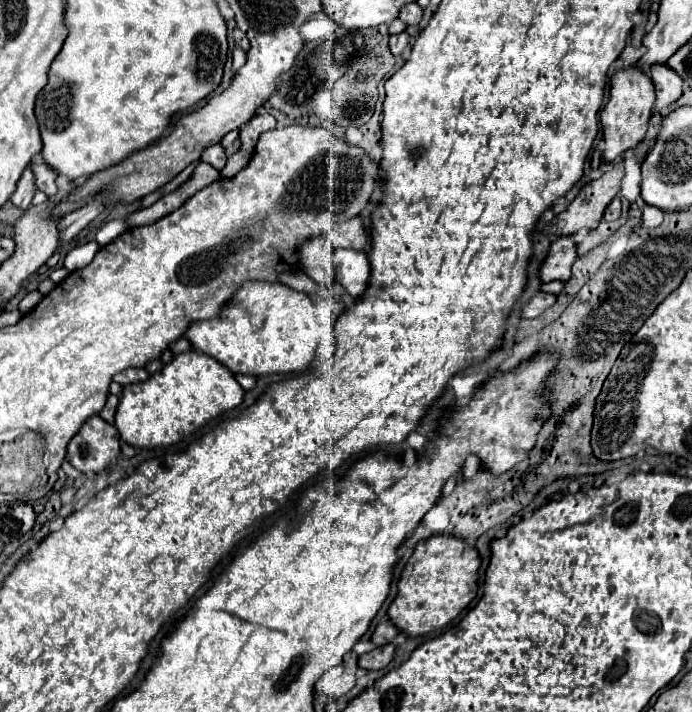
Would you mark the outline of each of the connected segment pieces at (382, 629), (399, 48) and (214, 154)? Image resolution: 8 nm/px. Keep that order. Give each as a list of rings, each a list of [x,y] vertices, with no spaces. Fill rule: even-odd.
[[[383,621],[383,623],[377,625],[371,641],[373,641],[377,647],[381,647],[381,645],[385,645],[385,643],[391,643],[397,635],[399,635],[399,629],[397,629],[391,621]]]
[[[405,31],[399,35],[391,35],[391,39],[389,39],[389,47],[391,47],[393,55],[401,55],[407,45],[409,45],[409,35]]]
[[[221,143],[207,147],[207,149],[203,151],[203,155],[201,155],[201,161],[209,163],[209,165],[211,165],[211,167],[215,167],[217,171],[221,171],[221,169],[225,167],[225,161],[227,161],[227,157],[225,157],[225,151],[223,151]]]

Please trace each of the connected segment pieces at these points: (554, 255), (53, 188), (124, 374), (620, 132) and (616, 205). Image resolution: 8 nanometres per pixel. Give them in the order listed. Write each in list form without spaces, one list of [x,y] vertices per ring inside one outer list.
[[[571,237],[555,239],[549,247],[547,257],[541,263],[539,279],[547,281],[567,281],[571,277],[571,265],[577,259],[577,247]]]
[[[41,155],[33,157],[31,169],[33,169],[35,179],[37,179],[37,189],[43,191],[47,197],[55,197],[55,193],[57,193],[57,185],[55,185],[57,173],[53,173],[53,169],[49,169],[49,165],[41,159]]]
[[[127,369],[127,371],[121,371],[119,375],[115,375],[115,381],[121,383],[121,385],[139,383],[139,381],[145,381],[145,379],[149,379],[149,373],[145,369]]]
[[[627,67],[623,71],[617,71],[611,81],[611,93],[609,103],[601,111],[601,125],[603,125],[603,163],[613,163],[619,155],[623,155],[629,149],[635,149],[637,143],[645,137],[647,123],[653,109],[653,83],[649,75],[639,67]]]
[[[615,197],[609,205],[607,205],[607,209],[605,209],[605,221],[617,221],[621,217],[621,199],[619,197]]]

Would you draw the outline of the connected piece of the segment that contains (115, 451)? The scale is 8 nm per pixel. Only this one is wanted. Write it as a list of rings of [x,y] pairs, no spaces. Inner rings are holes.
[[[99,415],[87,419],[79,433],[71,439],[67,461],[85,475],[103,473],[115,457],[119,457],[119,433]]]

